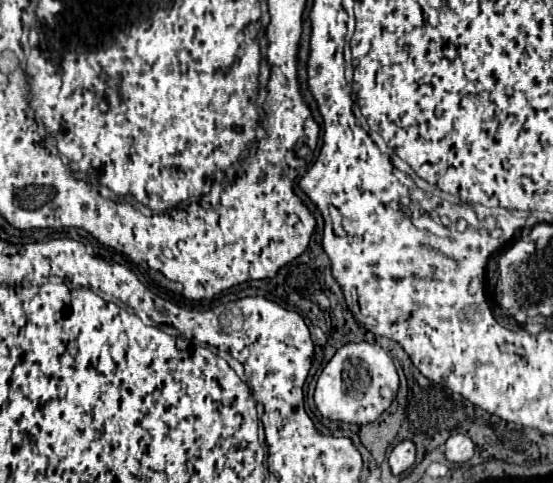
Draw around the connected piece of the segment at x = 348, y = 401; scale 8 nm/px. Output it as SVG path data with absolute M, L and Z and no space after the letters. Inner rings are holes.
M367 341L343 345L325 365L317 379L315 405L323 417L331 421L345 421L365 425L375 421L395 399L399 389L399 375L393 359L379 345Z

